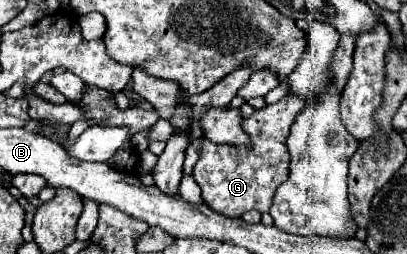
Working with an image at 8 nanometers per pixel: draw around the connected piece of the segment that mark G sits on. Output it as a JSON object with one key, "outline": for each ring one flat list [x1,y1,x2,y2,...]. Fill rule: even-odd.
{"outline":[[287,94,277,104,265,106,253,116,245,118,245,132,249,132,251,136,253,150,227,144,213,144,205,140,201,158,193,168,193,178,201,186,201,196,205,204,213,208,213,212,229,218,241,218,241,214,247,210,269,212,277,186,283,184,289,174,289,152,285,140,297,112,303,106,305,106,303,98]]}

